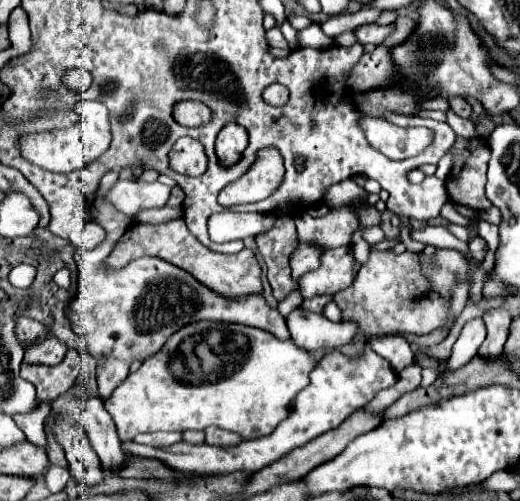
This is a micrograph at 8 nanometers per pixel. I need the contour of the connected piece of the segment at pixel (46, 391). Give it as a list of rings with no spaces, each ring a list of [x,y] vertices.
[[[69,348],[63,362],[57,366],[45,366],[45,364],[21,366],[21,378],[35,384],[39,402],[55,400],[59,394],[75,386],[79,376],[81,376],[81,358],[75,348]]]

